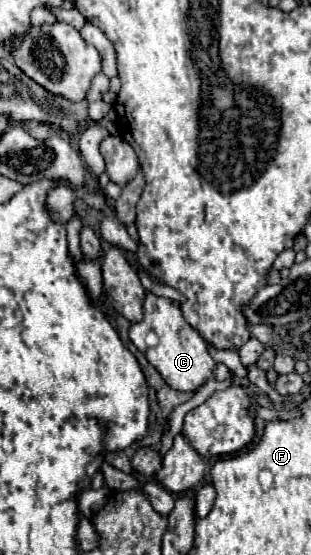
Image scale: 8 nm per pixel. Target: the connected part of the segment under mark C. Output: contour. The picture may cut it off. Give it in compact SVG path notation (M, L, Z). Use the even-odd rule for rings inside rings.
M146 296L144 302L144 320L134 322L130 326L130 340L134 346L148 358L148 362L160 372L164 382L178 390L178 392L196 392L208 382L208 376L214 376L216 362L208 352L206 342L200 338L200 334L186 324L182 318L182 312L172 300L168 298L158 298L158 296ZM154 332L158 336L156 346L146 344L146 334Z

